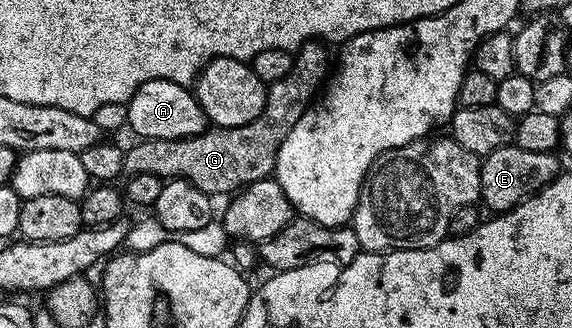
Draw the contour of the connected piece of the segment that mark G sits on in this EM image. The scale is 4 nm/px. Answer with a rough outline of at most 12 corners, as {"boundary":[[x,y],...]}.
{"boundary":[[323,41],[295,51],[258,120],[133,141],[124,174],[228,196],[269,177],[329,77]]}

